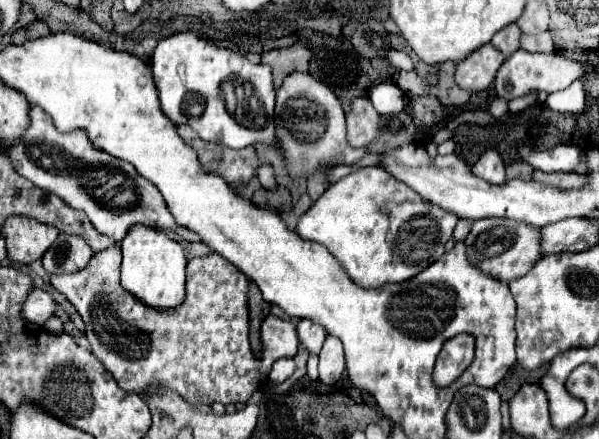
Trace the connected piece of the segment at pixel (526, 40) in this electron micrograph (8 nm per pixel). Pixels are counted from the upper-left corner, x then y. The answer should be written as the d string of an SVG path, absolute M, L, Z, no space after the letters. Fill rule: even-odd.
M543 31L537 35L521 35L519 45L533 53L549 53L553 51L553 37L551 37L551 31Z

